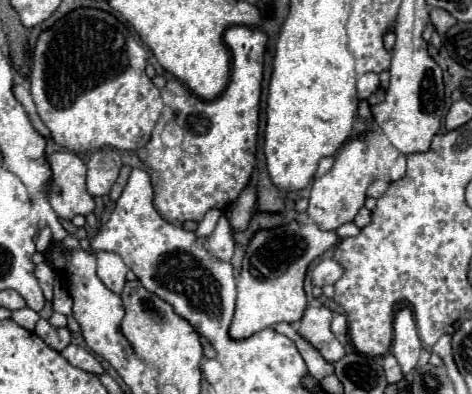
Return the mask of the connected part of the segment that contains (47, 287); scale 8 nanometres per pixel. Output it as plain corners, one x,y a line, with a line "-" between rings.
42,262
42,264
36,266
34,274
36,274
36,278
38,278
40,286
42,286
44,298
46,298
48,302
52,302
52,298
54,298
54,270
52,270
46,262

